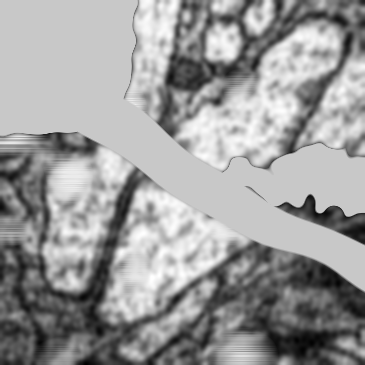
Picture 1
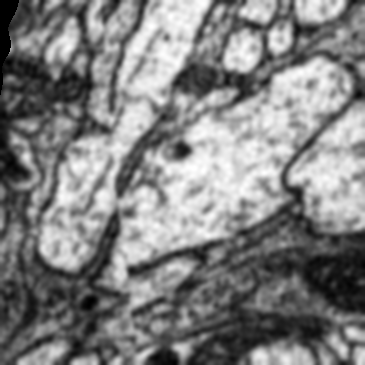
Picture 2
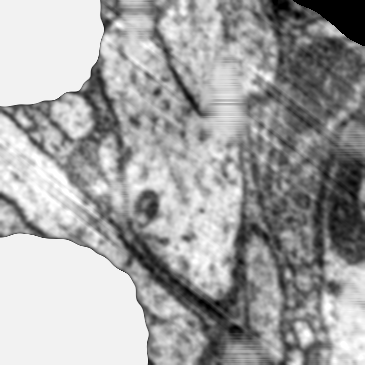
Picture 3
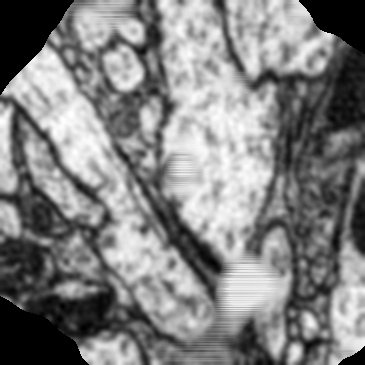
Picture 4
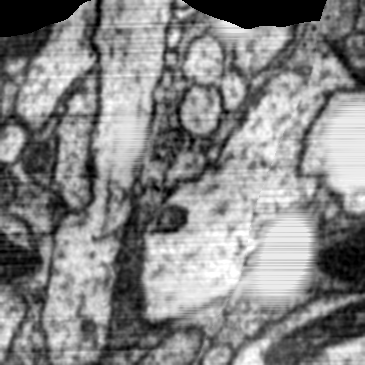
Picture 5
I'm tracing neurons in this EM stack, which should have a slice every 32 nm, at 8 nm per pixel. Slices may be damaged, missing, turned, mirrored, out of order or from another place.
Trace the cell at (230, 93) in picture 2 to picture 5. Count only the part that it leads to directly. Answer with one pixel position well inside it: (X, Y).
(188, 164)

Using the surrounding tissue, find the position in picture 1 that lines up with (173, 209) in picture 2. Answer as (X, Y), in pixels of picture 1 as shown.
(173, 243)

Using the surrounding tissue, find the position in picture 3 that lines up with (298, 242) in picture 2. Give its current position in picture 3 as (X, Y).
(270, 123)

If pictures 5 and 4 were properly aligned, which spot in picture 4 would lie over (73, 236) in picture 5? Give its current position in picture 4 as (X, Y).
(120, 247)

